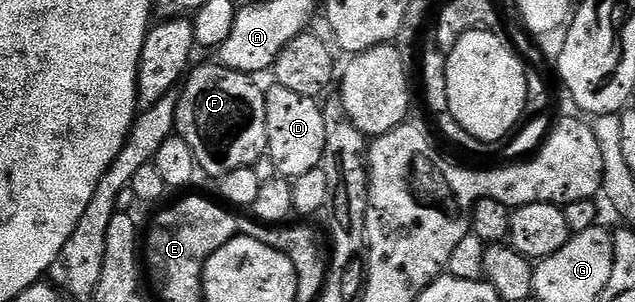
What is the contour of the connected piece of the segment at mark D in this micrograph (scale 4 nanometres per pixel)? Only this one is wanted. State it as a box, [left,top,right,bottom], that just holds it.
[265,83,327,178]

